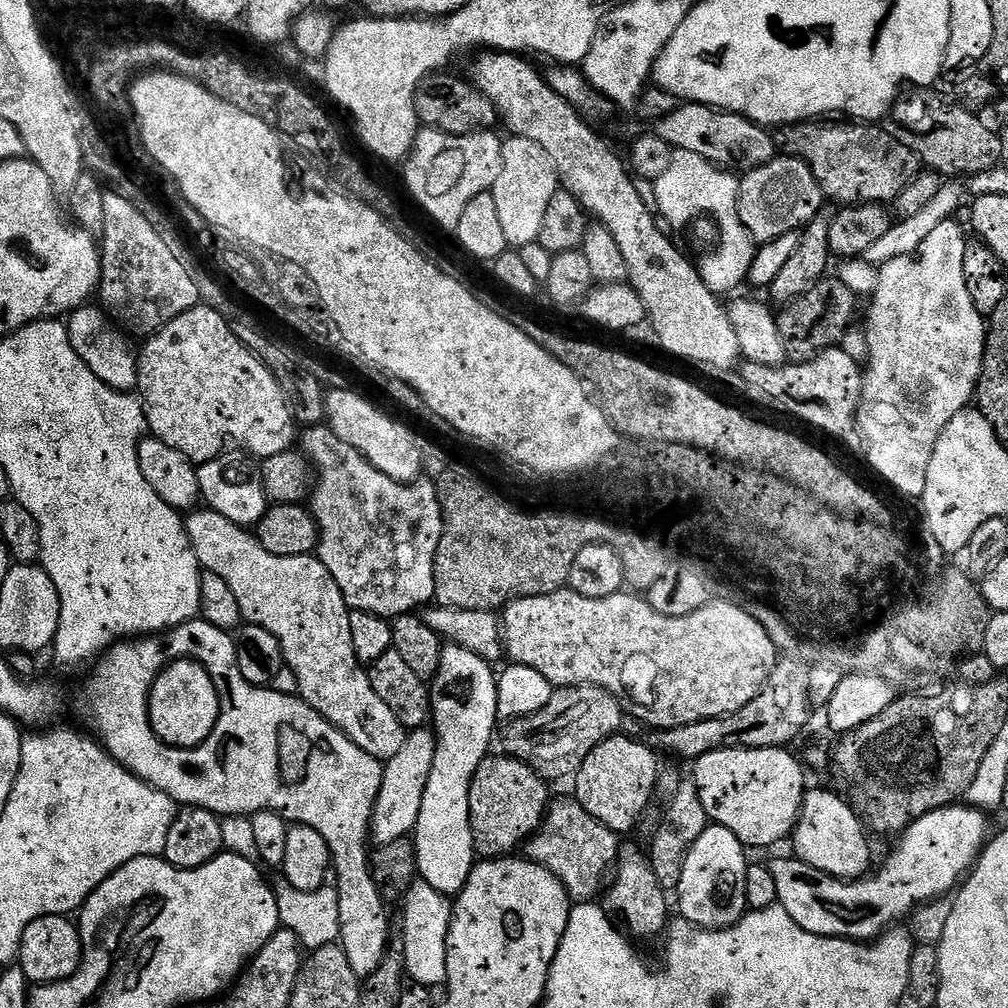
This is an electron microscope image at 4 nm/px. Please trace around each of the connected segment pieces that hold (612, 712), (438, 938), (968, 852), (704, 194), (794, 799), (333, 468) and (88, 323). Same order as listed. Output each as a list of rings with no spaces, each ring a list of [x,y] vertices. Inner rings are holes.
[[[593,684],[557,688],[542,710],[507,721],[503,751],[533,768],[545,781],[569,779],[599,744],[623,729],[624,720],[624,709],[605,688]]]
[[[417,879],[403,901],[404,913],[404,964],[409,979],[431,988],[438,988],[447,981],[446,938],[452,921],[452,905],[449,897],[435,890],[425,880]]]
[[[953,806],[939,808],[913,820],[895,841],[897,844],[892,857],[880,869],[877,867],[871,874],[859,880],[839,880],[836,876],[827,876],[822,870],[806,866],[806,862],[795,858],[771,861],[768,869],[770,874],[774,874],[774,882],[778,885],[779,907],[784,908],[786,914],[790,914],[790,918],[794,918],[798,926],[802,926],[802,930],[810,930],[810,934],[871,942],[877,936],[883,936],[897,922],[903,921],[900,920],[903,916],[904,919],[911,917],[918,906],[947,897],[947,892],[951,893],[965,879],[966,873],[977,863],[989,835],[988,820],[984,816],[987,815],[979,808]]]
[[[675,150],[666,174],[662,174],[662,178],[654,181],[654,188],[656,188],[655,211],[669,229],[684,227],[687,229],[700,217],[708,217],[716,224],[719,239],[714,247],[705,251],[703,253],[705,256],[698,260],[700,277],[702,282],[706,282],[708,289],[715,296],[728,298],[736,294],[731,292],[738,291],[742,286],[745,287],[758,245],[750,230],[737,224],[740,219],[738,214],[740,180],[728,169],[718,164],[711,164],[698,154],[690,154],[690,150]],[[736,240],[740,240],[740,244]],[[739,252],[741,260],[728,261],[728,255],[736,256]]]
[[[787,747],[723,748],[702,754],[694,762],[694,779],[709,821],[733,832],[749,849],[787,841],[796,829],[806,791],[805,765],[788,751]]]
[[[327,426],[305,427],[299,437],[298,444],[314,469],[315,480],[314,487],[310,493],[310,511],[320,531],[318,558],[322,562],[322,566],[326,566],[326,570],[330,570],[330,578],[334,578],[334,582],[338,582],[338,590],[342,590],[344,600],[348,603],[349,609],[357,612],[369,612],[375,616],[383,616],[385,618],[395,618],[429,607],[436,599],[434,558],[438,554],[438,542],[442,542],[442,530],[444,529],[444,511],[436,493],[435,483],[431,479],[428,481],[427,478],[421,478],[413,480],[410,484],[403,484],[386,474],[382,474],[382,470],[378,470],[362,453],[354,450],[354,446],[350,446],[350,442],[342,442],[342,438],[338,438],[338,434],[334,434],[331,428]]]
[[[87,304],[77,308],[66,320],[70,342],[78,356],[96,376],[97,381],[111,391],[130,390],[138,386],[137,366],[139,364],[136,348],[131,337],[117,326],[116,322],[98,306]]]

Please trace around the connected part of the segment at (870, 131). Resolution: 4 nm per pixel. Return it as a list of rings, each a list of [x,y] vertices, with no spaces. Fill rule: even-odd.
[[[805,122],[803,124],[785,124],[784,127],[775,129],[774,139],[776,141],[777,149],[779,149],[783,155],[798,158],[802,162],[806,162],[806,166],[810,166],[810,170],[814,174],[814,178],[818,182],[818,186],[822,191],[824,191],[824,195],[829,201],[837,200],[837,205],[840,206],[851,206],[854,204],[879,204],[881,206],[888,206],[898,198],[898,194],[902,194],[902,190],[906,190],[906,186],[910,186],[910,182],[912,179],[914,179],[915,176],[920,175],[922,171],[922,165],[919,155],[917,155],[914,150],[912,153],[913,145],[905,141],[898,141],[896,138],[891,137],[883,126],[877,126],[872,122],[840,122],[844,124],[828,123],[832,122]]]

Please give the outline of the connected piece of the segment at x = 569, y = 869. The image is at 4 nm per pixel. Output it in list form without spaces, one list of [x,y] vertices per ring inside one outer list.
[[[575,798],[553,799],[544,814],[544,823],[527,841],[526,856],[550,870],[550,874],[562,882],[573,901],[592,902],[605,891],[606,881],[613,871],[621,847],[621,837],[602,826],[598,818],[586,814]]]

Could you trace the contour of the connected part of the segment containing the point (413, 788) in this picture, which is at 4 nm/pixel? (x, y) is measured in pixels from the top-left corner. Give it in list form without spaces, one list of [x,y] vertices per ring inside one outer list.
[[[422,727],[409,731],[402,742],[402,750],[386,761],[382,786],[372,811],[370,840],[373,845],[398,842],[415,833],[418,813],[422,811],[422,794],[426,794],[426,782],[430,778],[430,766],[434,766],[435,753],[436,737],[427,727]]]

